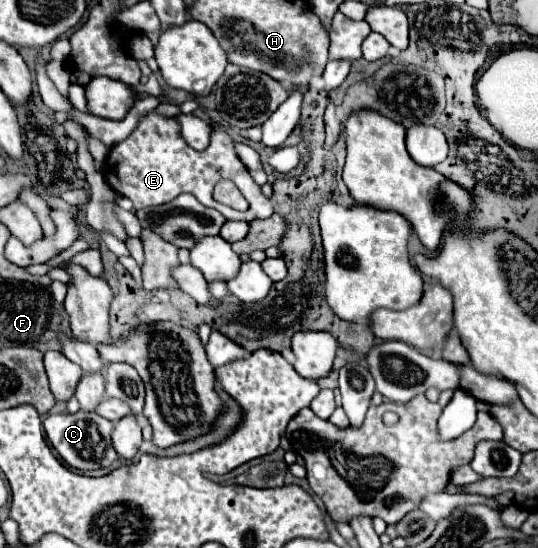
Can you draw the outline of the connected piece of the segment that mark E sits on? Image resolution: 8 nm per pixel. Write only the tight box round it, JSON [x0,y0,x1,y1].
[102,113,274,221]

